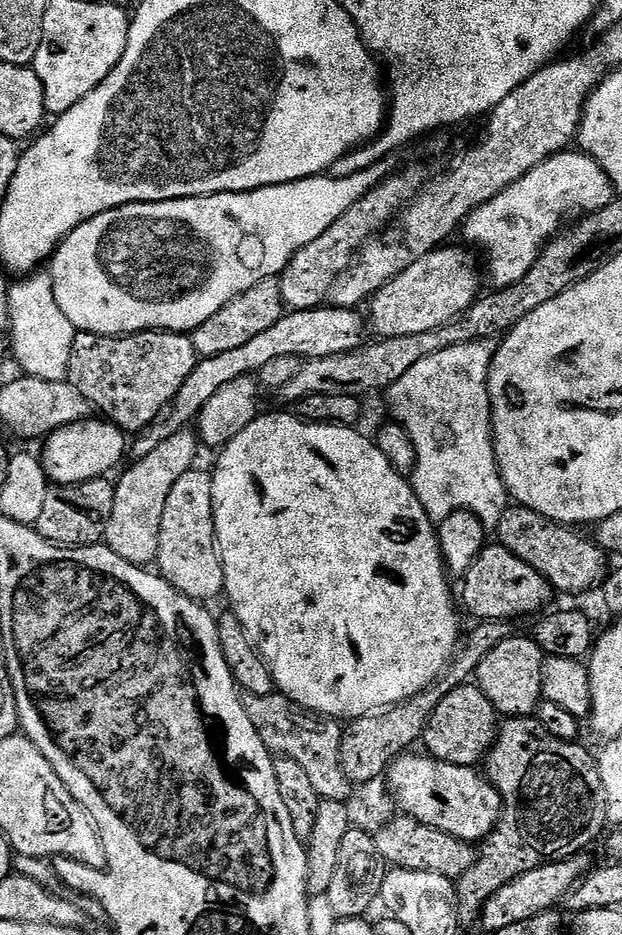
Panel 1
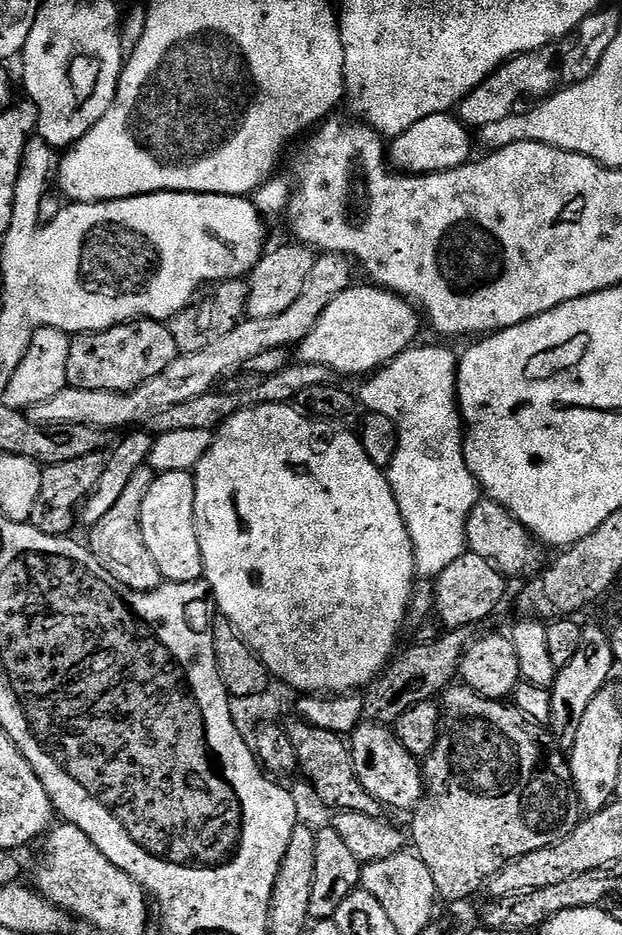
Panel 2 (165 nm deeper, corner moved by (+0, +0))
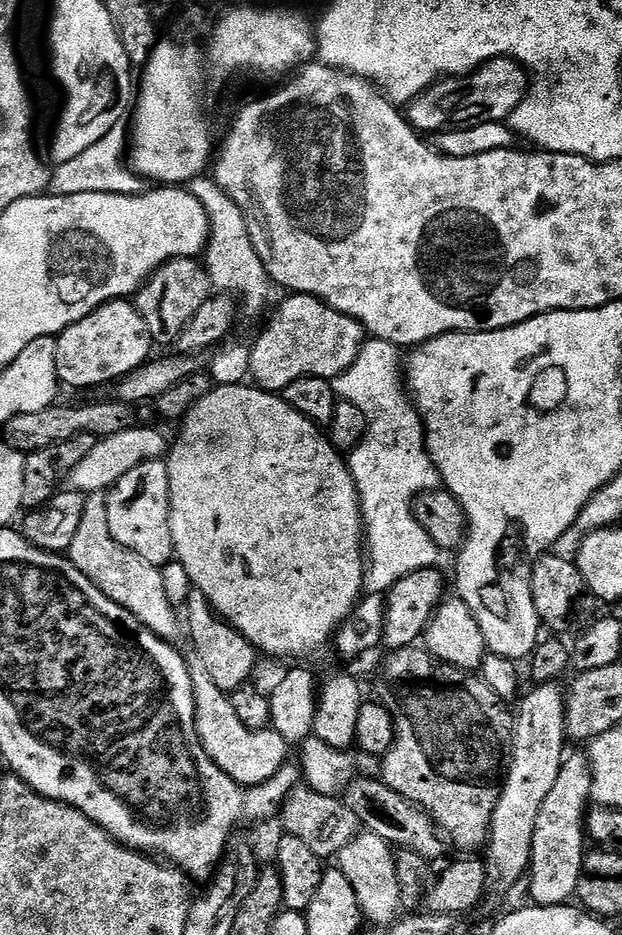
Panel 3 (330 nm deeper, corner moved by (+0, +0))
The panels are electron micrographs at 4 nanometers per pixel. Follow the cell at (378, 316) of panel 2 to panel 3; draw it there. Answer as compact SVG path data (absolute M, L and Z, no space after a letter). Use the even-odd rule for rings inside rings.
M292 294L280 304L280 310L272 329L250 348L250 376L266 392L283 393L292 382L298 382L307 376L317 376L323 380L335 380L358 358L364 349L366 333L363 326L354 318L334 310L317 296Z

